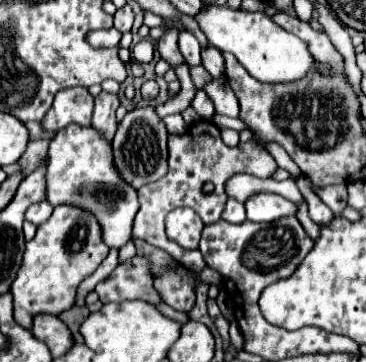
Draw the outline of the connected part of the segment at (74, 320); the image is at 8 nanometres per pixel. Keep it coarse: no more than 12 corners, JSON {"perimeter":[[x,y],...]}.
{"perimeter":[[70,308],[58,318],[70,328],[75,343],[84,343],[78,326],[88,308]]}

